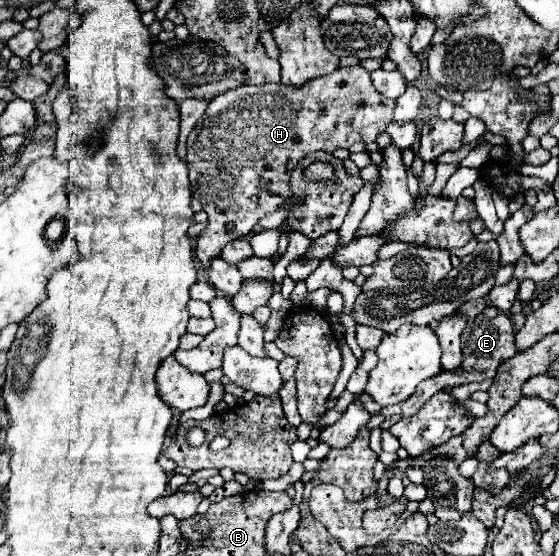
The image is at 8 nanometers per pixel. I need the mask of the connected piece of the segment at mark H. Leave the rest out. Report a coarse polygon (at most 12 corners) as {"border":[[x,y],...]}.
{"border":[[359,65],[217,95],[187,139],[205,269],[313,149],[375,141]]}

